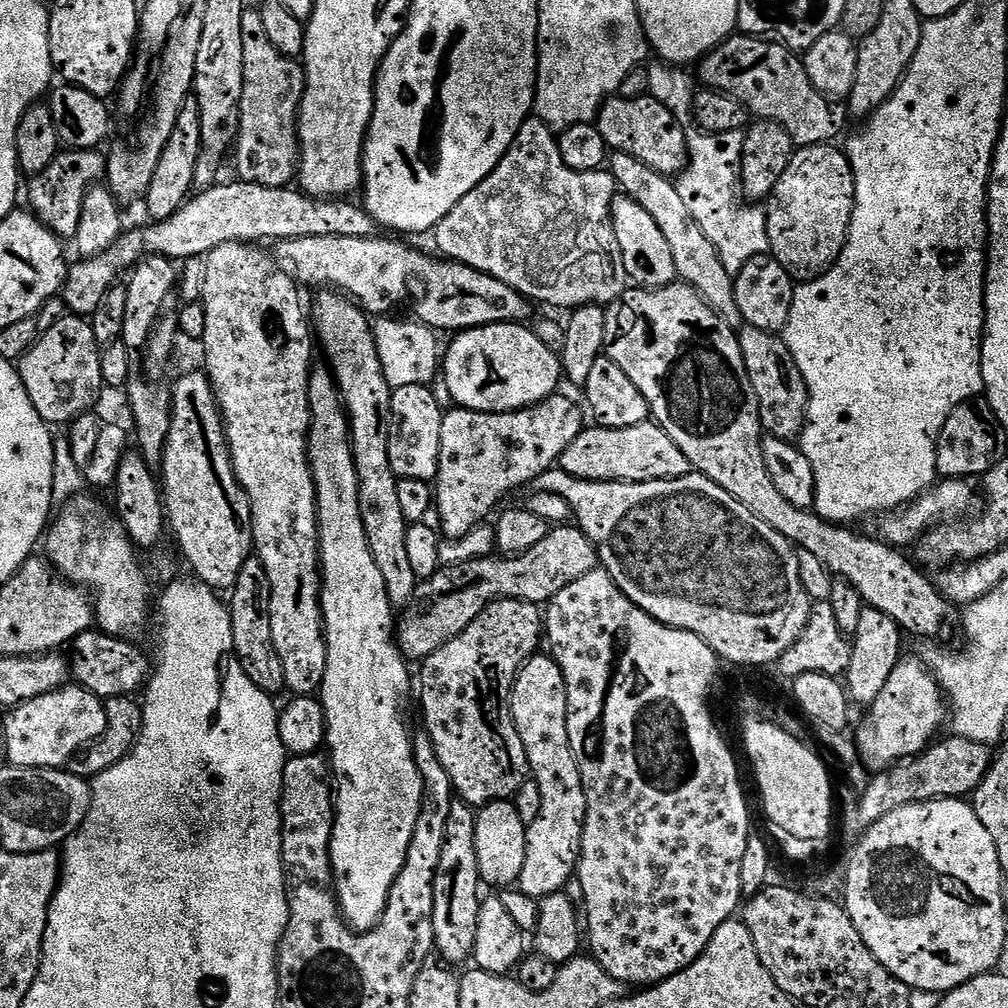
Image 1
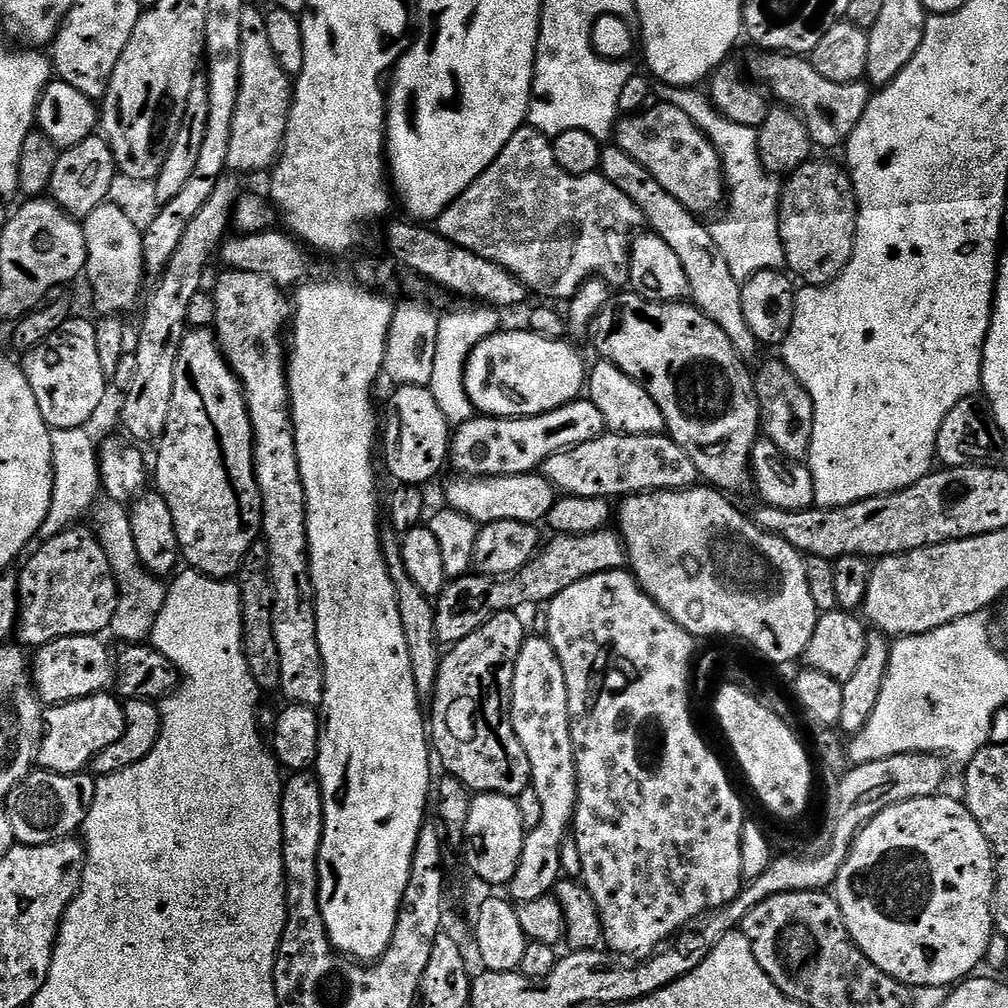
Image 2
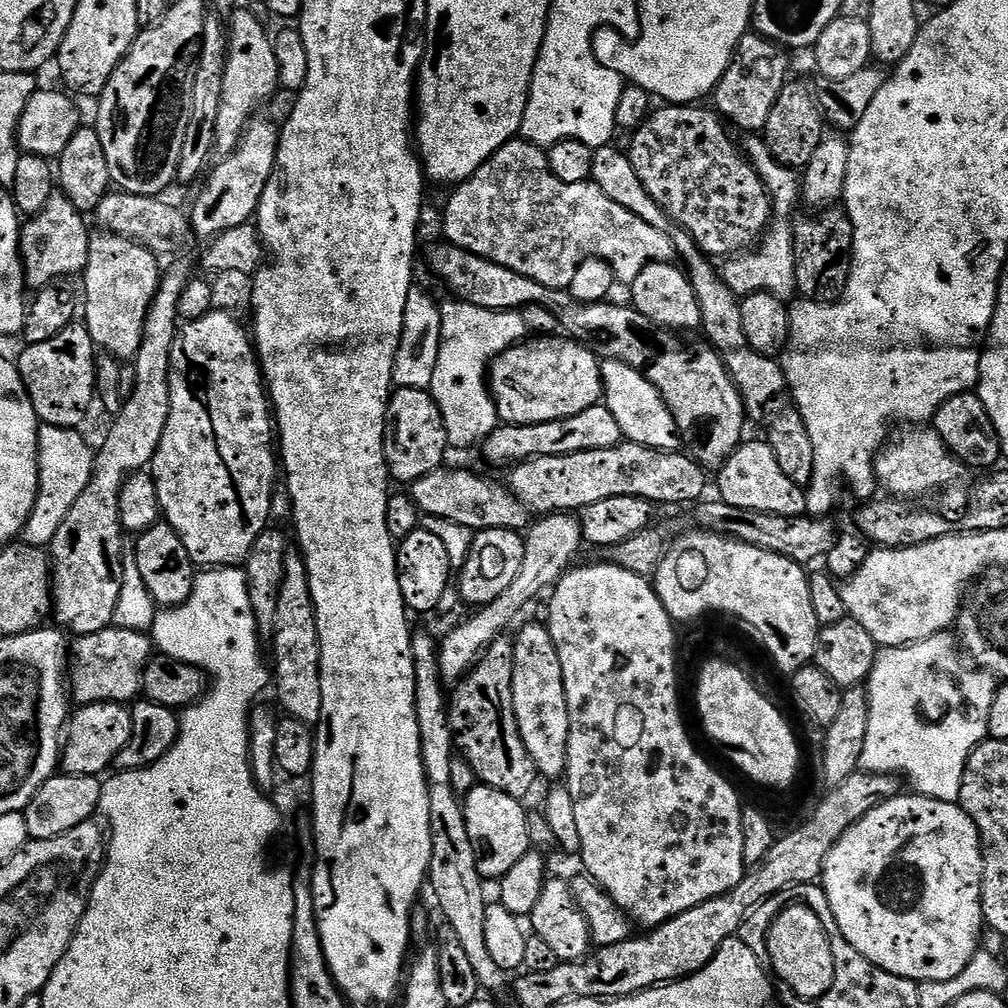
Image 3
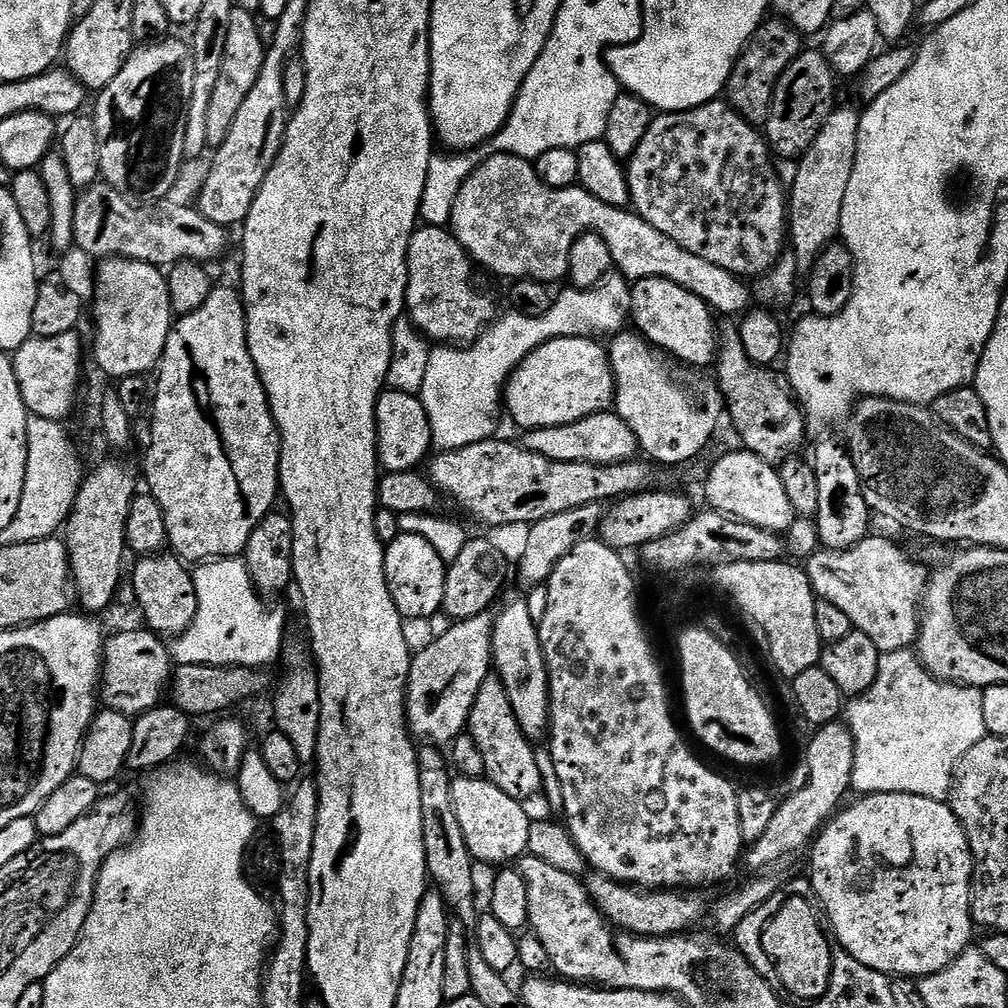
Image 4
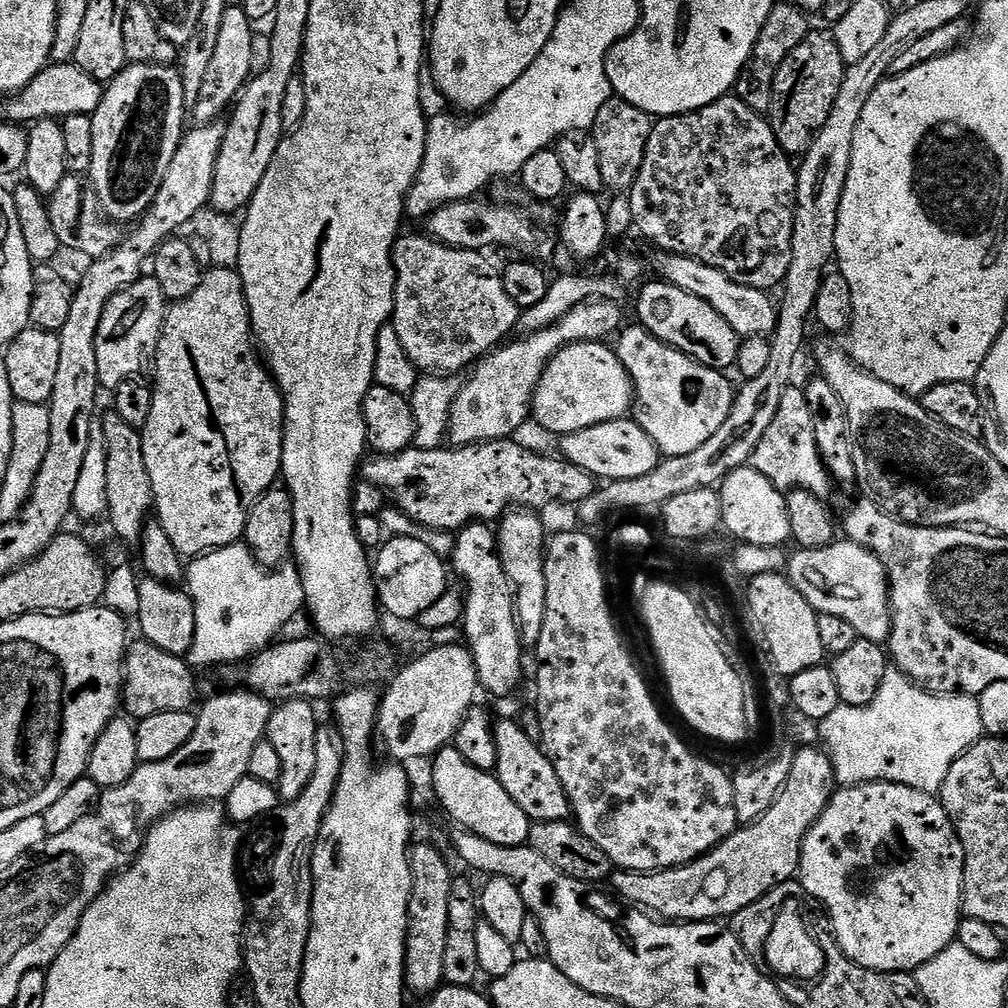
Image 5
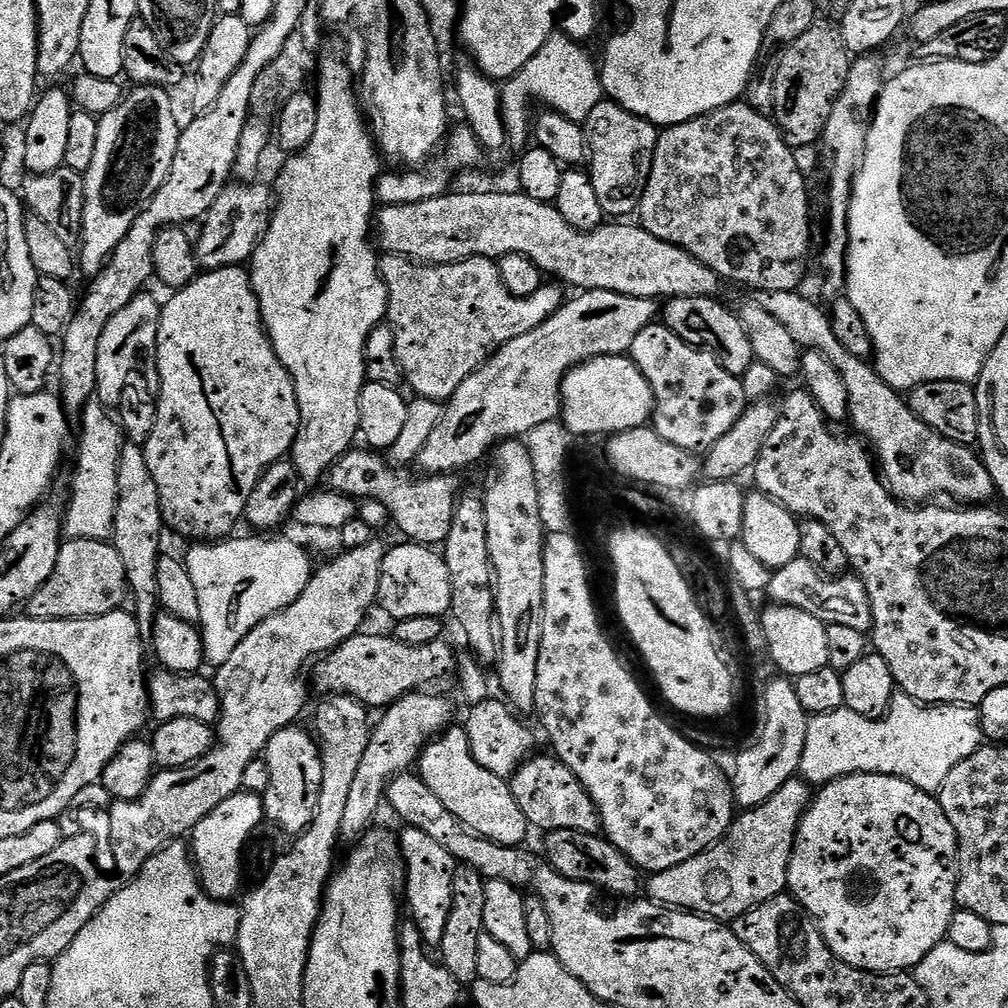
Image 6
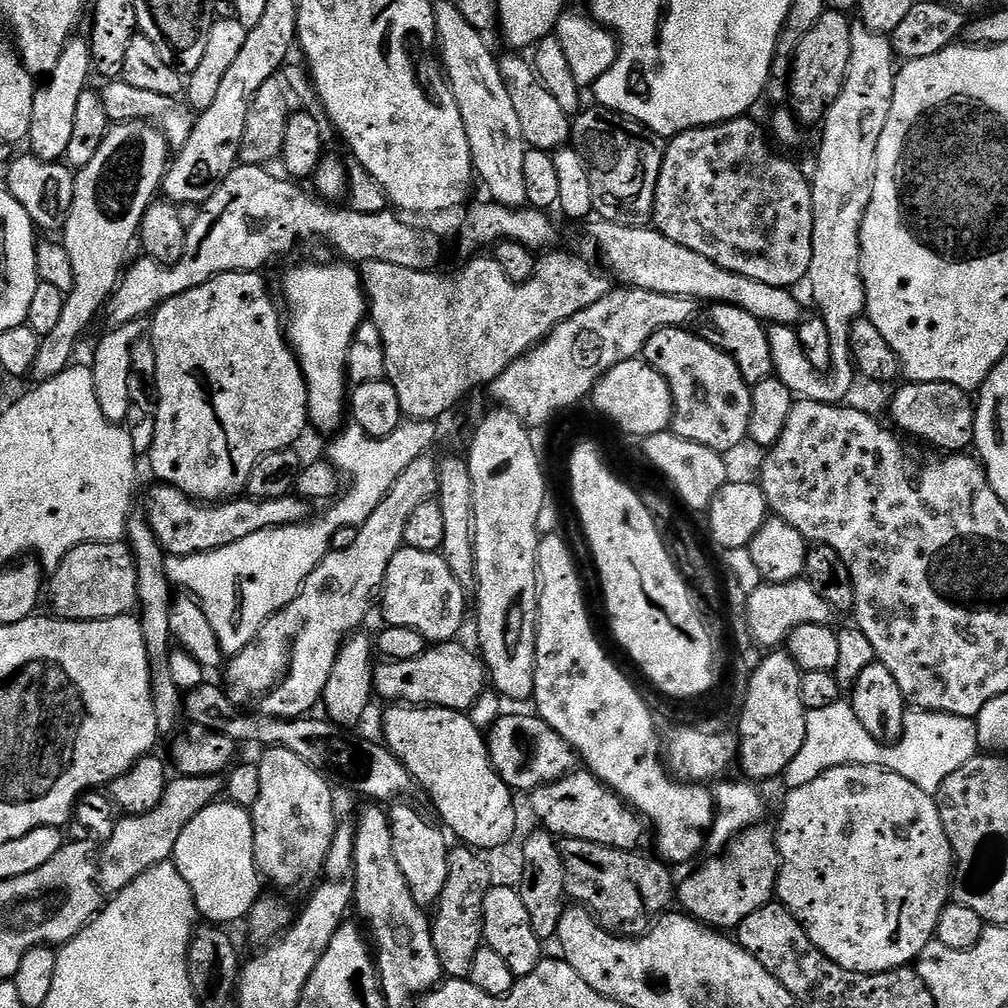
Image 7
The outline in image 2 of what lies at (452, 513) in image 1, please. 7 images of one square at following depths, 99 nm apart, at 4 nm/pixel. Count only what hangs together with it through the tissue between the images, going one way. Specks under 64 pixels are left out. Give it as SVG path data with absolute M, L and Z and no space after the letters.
M587 398L571 400L566 406L558 406L558 410L550 410L537 416L485 416L473 415L465 424L455 425L452 432L452 447L450 449L451 467L456 467L457 473L468 478L478 476L509 476L510 474L526 474L535 472L554 454L564 452L568 448L578 446L582 442L590 442L594 438L605 435L604 419L598 411L598 406Z

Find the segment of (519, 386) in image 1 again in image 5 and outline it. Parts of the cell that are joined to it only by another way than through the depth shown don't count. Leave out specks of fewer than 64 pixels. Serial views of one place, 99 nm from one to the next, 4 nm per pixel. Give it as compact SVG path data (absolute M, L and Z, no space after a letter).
M584 340L581 344L567 344L548 364L547 370L540 379L536 397L532 400L532 416L556 438L586 430L588 426L598 426L602 422L625 419L633 411L634 393L632 379L626 374L620 359L607 343Z

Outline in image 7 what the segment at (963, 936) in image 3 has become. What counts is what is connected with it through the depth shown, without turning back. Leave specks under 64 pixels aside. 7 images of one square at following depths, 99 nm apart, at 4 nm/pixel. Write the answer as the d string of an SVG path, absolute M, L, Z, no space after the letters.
M847 764L826 770L806 786L798 786L787 793L784 809L780 812L780 825L775 825L776 845L780 851L780 876L776 879L776 896L792 917L806 930L810 942L838 966L851 972L889 972L911 965L924 955L924 948L933 943L942 910L950 903L950 885L954 880L952 847L942 826L940 811L929 793L918 790L914 782L906 782L898 774L875 764L858 766Z

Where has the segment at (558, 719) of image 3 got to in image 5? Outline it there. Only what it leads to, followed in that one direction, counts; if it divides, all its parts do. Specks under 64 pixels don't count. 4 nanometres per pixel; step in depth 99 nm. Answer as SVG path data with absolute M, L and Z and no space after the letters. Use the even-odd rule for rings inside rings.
M491 523L468 524L455 533L456 546L450 564L468 587L464 603L462 636L470 645L481 689L492 696L512 696L524 680L525 645L516 618L516 598L498 552L498 532ZM456 567L456 568L455 568ZM469 640L469 641L468 641ZM472 643L472 644L471 644Z

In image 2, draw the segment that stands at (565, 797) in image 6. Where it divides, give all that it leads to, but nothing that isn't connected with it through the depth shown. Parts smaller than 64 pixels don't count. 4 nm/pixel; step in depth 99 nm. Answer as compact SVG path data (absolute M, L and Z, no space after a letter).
M498 612L496 615L491 616L482 626L478 626L478 630L474 630L474 634L462 638L462 642L451 645L443 653L440 661L440 669L438 670L438 682L436 683L436 689L430 701L430 707L432 707L432 716L430 712L430 744L434 749L435 759L438 761L438 764L438 759L440 759L440 764L444 767L443 771L447 775L461 780L474 794L493 792L494 794L502 794L503 796L515 798L520 796L522 790L529 788L532 783L532 771L530 770L530 762L526 758L526 750L522 750L522 742L518 742L518 734L514 734L514 726L512 725L512 683L514 682L514 666L518 662L518 654L522 650L526 639L524 624L518 617L519 615L516 612Z

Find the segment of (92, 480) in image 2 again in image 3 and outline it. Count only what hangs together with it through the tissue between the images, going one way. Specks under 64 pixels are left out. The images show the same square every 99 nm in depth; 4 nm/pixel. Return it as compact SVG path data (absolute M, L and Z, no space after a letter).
M41 425L39 430L39 492L35 499L34 510L21 532L21 541L36 547L51 545L54 534L58 532L63 518L70 512L86 482L92 476L94 452L84 442L77 429Z

